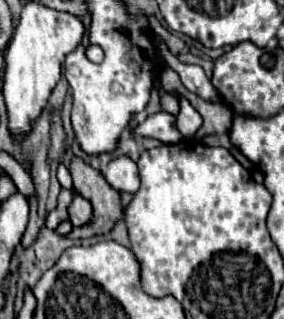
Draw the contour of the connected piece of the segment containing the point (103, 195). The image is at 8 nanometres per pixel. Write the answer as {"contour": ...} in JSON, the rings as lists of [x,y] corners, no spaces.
{"contour":[[[73,158],[69,172],[73,176],[73,186],[77,194],[87,198],[93,204],[95,212],[93,220],[81,228],[73,228],[69,238],[91,238],[99,234],[109,234],[117,220],[125,214],[121,194],[113,190],[99,172],[95,172],[79,158]]]}

